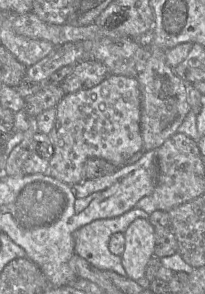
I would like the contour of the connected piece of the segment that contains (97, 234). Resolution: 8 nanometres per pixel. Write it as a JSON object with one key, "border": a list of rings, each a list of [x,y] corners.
{"border":[[[133,208],[121,216],[95,220],[77,229],[73,234],[75,255],[101,271],[113,271],[127,277],[121,257],[109,250],[110,237],[114,233],[124,234],[135,219],[148,217],[144,210]]]}

